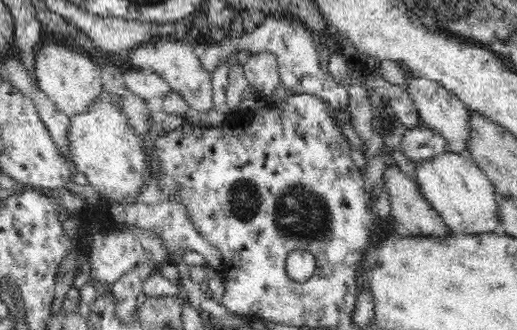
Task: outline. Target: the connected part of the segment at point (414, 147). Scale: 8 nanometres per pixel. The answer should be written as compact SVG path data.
M430 127L409 128L403 136L398 148L411 162L432 159L447 150L451 152L451 149L447 148L445 138Z

